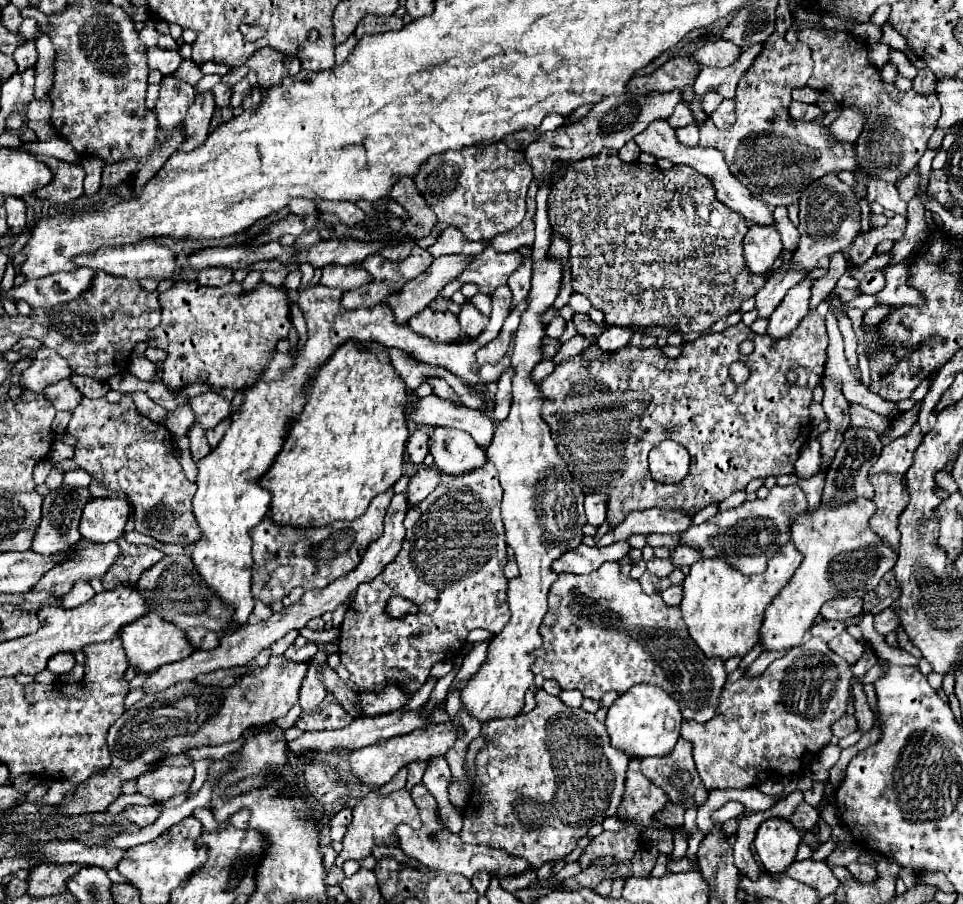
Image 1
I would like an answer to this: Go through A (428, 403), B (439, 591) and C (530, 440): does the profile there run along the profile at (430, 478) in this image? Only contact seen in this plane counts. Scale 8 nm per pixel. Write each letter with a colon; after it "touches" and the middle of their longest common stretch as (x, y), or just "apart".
A: apart
B: touches (427, 495)
C: apart

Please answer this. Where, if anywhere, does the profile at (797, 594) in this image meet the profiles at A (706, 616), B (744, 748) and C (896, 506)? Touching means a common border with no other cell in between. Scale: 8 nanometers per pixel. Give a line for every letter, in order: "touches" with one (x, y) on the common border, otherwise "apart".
A: touches (783, 587)
B: touches (796, 646)
C: touches (875, 531)

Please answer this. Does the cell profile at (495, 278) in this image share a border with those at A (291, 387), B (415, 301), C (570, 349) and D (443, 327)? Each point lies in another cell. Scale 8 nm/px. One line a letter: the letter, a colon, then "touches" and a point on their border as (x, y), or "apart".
A: touches (497, 288)
B: touches (464, 270)
C: apart
D: apart

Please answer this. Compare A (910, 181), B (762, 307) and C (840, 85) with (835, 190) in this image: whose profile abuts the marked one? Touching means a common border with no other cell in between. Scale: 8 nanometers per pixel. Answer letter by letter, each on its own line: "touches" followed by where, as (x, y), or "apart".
A: apart
B: touches (799, 269)
C: touches (855, 194)

